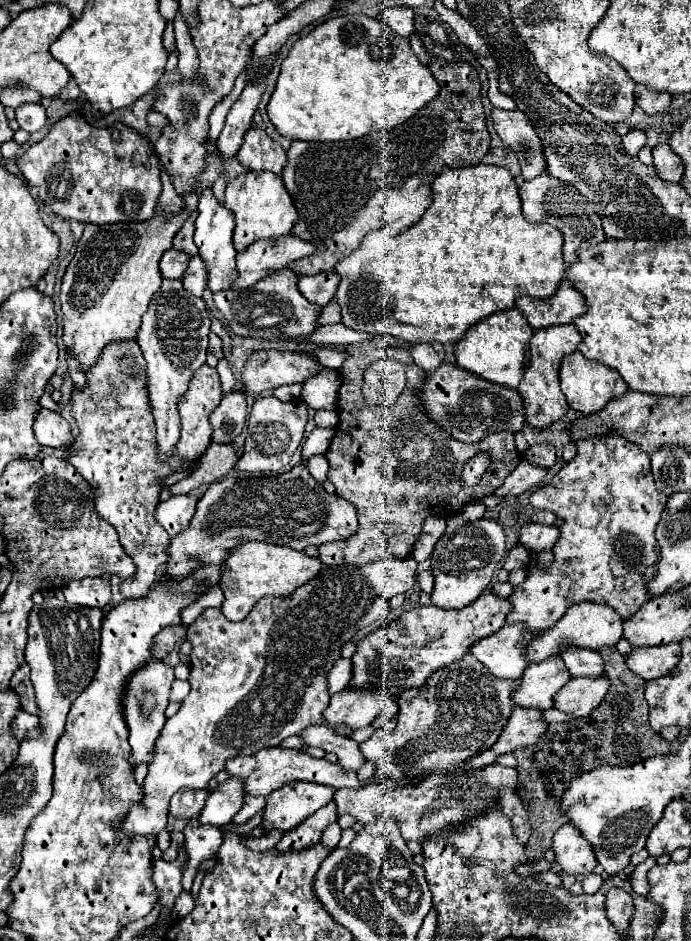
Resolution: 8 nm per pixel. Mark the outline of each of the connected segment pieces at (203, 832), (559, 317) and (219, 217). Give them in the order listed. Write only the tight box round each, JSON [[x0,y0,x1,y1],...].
[[182,816,222,890],[516,280,586,330],[194,190,238,292]]

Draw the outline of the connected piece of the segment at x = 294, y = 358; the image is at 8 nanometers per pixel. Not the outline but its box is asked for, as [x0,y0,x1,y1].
[242,350,322,394]

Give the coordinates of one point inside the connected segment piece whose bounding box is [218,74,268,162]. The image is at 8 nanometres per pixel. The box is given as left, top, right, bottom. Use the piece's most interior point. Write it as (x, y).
(239, 119)

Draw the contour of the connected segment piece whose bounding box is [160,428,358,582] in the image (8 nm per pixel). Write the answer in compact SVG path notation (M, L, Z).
M314 428L302 448L300 464L290 472L274 476L226 476L210 484L206 494L198 500L190 526L170 538L166 548L168 562L160 580L190 578L202 566L222 564L228 550L250 540L304 550L306 546L350 538L358 530L356 506L340 496L328 494L306 468L306 460L314 454L324 454L332 438L334 428Z

